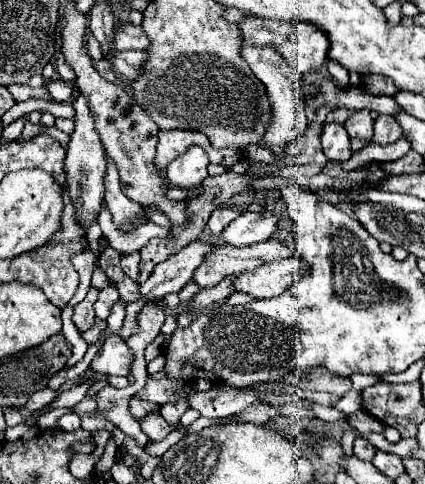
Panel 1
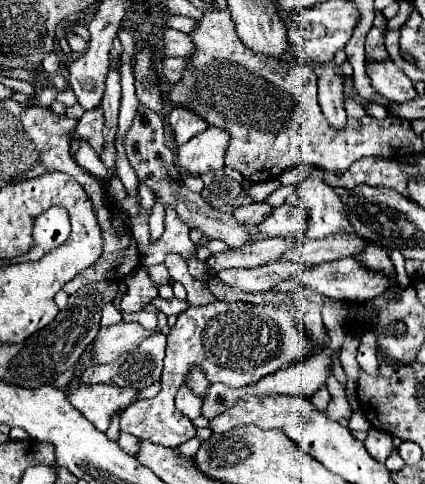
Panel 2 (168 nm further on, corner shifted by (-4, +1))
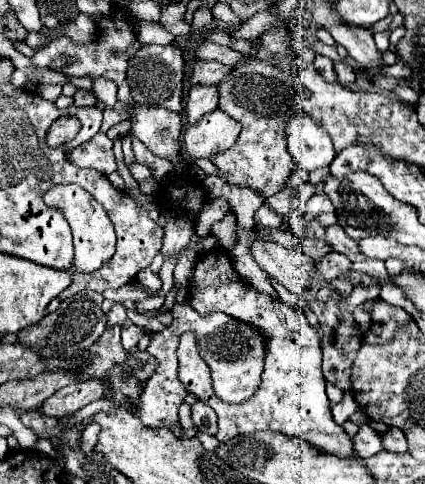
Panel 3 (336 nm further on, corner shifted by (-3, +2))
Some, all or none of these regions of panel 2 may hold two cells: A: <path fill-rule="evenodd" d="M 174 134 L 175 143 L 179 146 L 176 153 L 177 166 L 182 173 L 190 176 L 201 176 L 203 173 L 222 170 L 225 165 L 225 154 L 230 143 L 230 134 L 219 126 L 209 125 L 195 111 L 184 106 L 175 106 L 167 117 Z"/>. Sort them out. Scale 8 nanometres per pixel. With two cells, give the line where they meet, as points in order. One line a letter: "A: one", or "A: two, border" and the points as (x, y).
A: two, border (209, 126), (185, 140), (179, 146)

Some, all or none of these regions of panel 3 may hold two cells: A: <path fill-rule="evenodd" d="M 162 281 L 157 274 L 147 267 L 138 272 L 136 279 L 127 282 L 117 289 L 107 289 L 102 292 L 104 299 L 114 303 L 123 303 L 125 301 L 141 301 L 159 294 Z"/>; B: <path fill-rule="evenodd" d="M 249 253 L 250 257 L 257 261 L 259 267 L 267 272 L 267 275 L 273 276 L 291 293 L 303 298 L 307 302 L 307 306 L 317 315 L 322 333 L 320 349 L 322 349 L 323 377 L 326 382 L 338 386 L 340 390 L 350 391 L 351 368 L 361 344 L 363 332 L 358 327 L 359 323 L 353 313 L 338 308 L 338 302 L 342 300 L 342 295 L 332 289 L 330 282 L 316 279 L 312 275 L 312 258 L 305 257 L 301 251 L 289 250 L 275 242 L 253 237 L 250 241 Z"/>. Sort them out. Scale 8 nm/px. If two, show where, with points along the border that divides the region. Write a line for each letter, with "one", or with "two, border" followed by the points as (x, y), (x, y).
A: two, border (136, 279), (152, 289), (159, 289)
B: one

